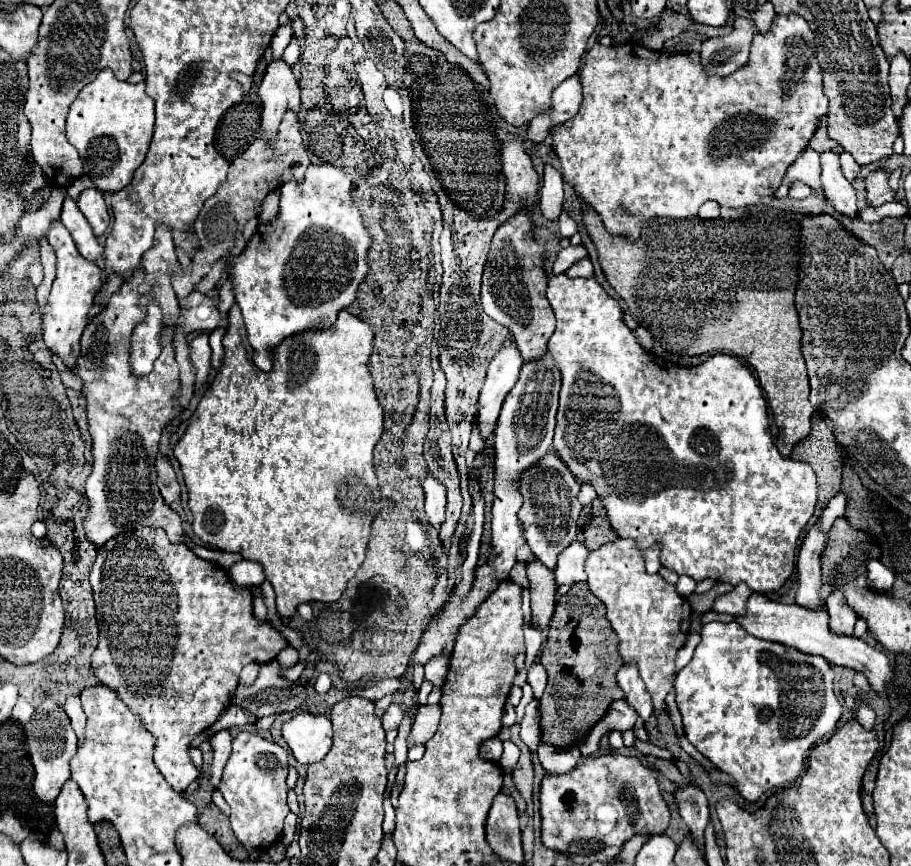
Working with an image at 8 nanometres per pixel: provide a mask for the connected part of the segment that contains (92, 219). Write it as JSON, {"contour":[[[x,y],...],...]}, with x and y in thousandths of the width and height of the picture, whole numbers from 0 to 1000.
{"contour":[[[93,218],[85,232],[89,246],[95,251],[104,274],[113,271],[120,260],[120,246],[113,230],[113,223],[109,218]]]}

